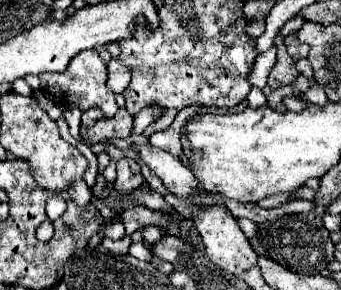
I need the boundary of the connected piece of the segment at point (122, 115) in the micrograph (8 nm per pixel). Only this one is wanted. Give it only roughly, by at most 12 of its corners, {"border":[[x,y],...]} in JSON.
{"border":[[126,108],[114,118],[99,120],[93,128],[80,126],[92,144],[128,138],[132,120]]}

